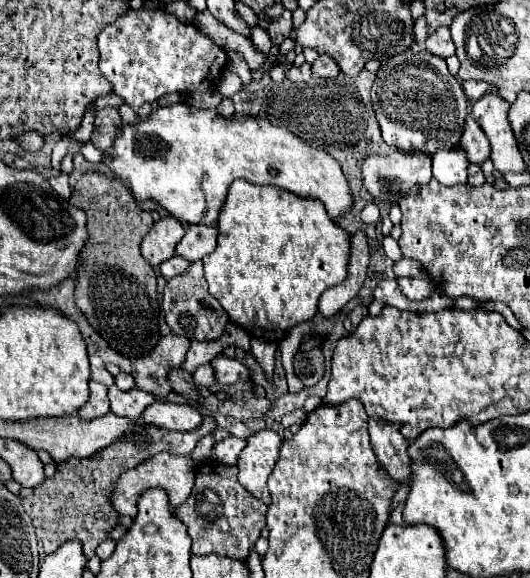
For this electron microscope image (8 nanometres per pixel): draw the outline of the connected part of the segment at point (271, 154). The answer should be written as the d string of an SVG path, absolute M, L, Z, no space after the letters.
M184 103L158 107L146 121L140 121L138 127L124 125L112 147L112 153L114 157L106 159L106 165L124 181L124 185L128 185L136 199L154 199L158 201L158 205L162 205L162 209L184 223L214 225L226 201L228 187L234 179L244 179L254 185L276 185L296 195L318 197L332 221L346 215L354 205L340 163L328 151L318 149L316 145L296 137L284 127L272 125L268 119L258 119L252 115L234 115L226 119L214 109L196 109Z

